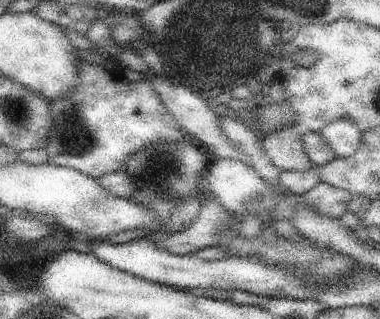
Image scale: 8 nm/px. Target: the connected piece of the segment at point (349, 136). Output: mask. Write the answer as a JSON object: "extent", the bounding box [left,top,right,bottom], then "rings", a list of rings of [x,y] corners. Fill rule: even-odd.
{"extent":[320,119,362,157],"rings":[[[349,119],[332,122],[323,128],[320,133],[333,149],[336,157],[351,156],[361,144],[362,132]]]}

